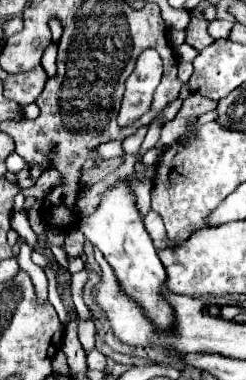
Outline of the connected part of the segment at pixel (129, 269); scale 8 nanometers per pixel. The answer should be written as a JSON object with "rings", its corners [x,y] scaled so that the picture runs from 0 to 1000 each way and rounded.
{"rings":[[[484,471],[459,492],[443,492],[427,508],[411,508],[402,545],[321,582],[321,603],[337,618],[427,671],[443,697],[459,703],[484,745],[500,761],[541,782],[565,787],[565,803],[598,824],[614,845],[638,850],[654,866],[687,866],[703,855],[703,818],[687,797],[663,792],[654,771],[663,739],[671,739],[671,708],[638,676],[638,655],[581,592],[581,571],[565,566],[565,550],[549,539],[541,487],[524,471]]]}

